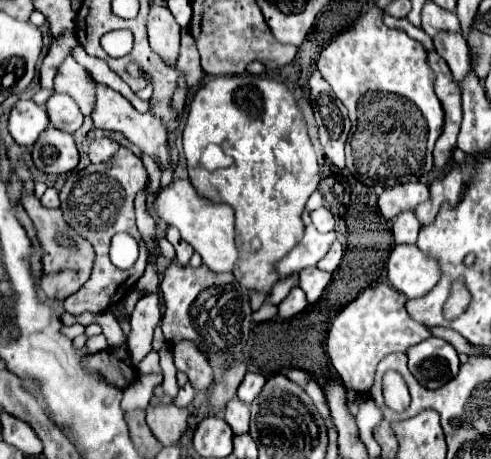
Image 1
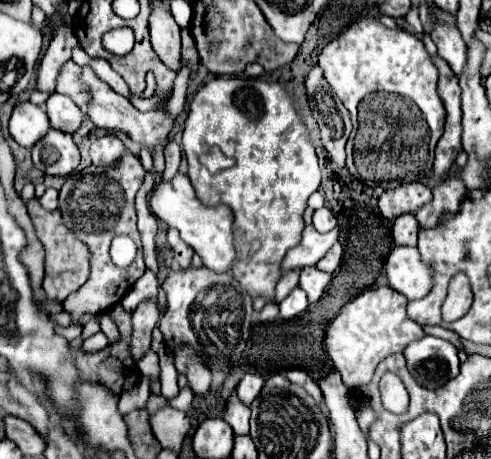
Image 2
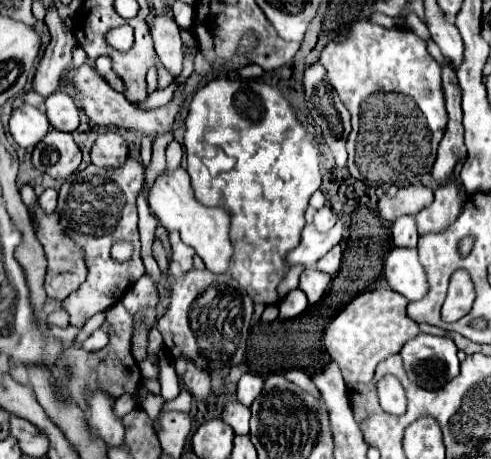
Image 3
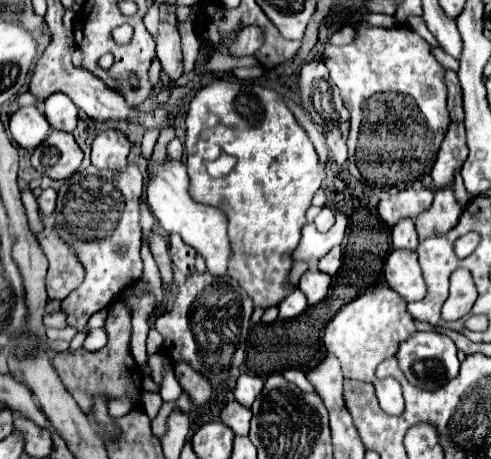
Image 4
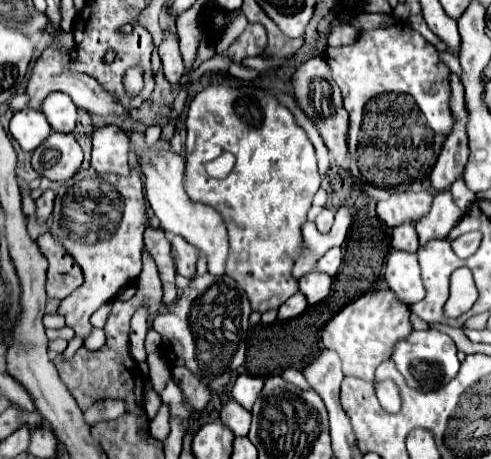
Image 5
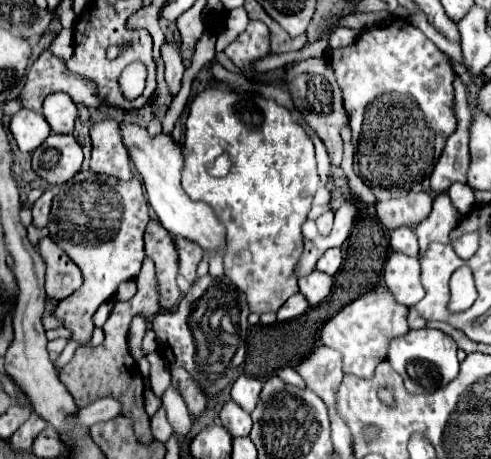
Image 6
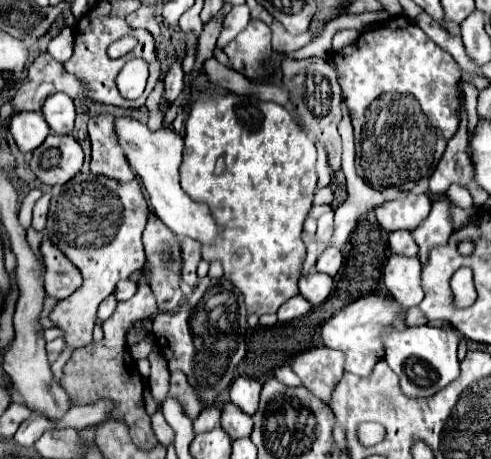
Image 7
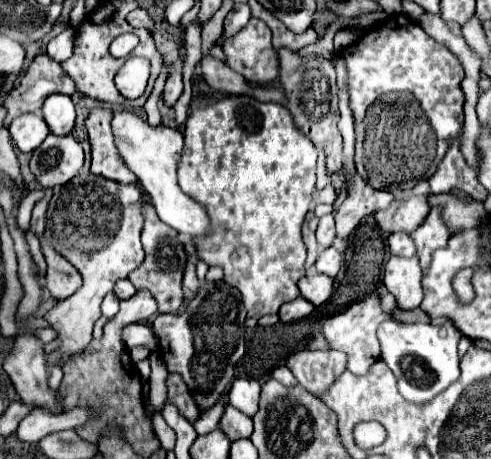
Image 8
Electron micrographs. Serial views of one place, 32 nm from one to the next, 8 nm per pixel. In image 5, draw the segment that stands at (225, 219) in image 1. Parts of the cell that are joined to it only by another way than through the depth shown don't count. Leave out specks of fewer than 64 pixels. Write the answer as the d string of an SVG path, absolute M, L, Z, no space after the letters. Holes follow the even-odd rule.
M132 134L130 144L140 158L140 166L144 172L146 200L150 208L154 210L156 218L160 220L162 230L170 234L180 234L186 242L196 246L208 258L208 272L212 276L222 276L226 270L226 258L228 258L226 224L220 212L216 212L212 206L192 202L188 198L184 188L184 158L180 154L170 152L168 142L156 142L156 146L148 150L142 134Z

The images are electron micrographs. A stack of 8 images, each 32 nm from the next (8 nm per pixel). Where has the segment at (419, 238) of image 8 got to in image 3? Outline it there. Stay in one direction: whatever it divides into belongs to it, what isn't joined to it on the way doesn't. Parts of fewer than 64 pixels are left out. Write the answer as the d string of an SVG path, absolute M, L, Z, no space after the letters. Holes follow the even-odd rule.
M450 180L434 190L434 202L416 214L418 232L438 232L444 230L462 210L466 192L458 180Z

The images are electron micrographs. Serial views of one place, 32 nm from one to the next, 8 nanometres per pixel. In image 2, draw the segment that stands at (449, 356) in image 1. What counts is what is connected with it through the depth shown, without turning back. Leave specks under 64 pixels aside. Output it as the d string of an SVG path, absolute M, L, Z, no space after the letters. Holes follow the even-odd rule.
M424 336L404 350L408 370L416 382L424 388L440 388L448 380L458 376L458 352L456 348L436 336Z

